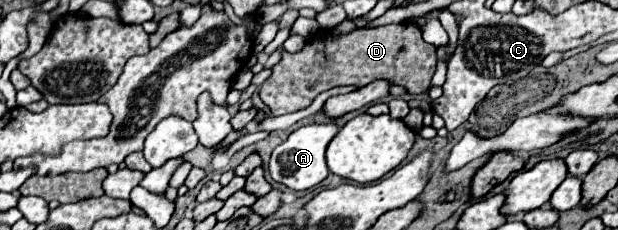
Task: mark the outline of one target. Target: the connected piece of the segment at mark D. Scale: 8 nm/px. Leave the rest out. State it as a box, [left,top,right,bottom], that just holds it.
[259,21,435,115]

